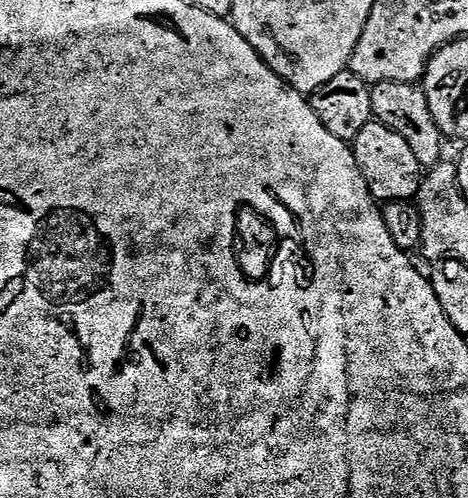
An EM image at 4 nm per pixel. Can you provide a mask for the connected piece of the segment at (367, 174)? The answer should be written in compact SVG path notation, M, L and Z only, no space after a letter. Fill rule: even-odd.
M374 120L359 131L359 136L355 136L351 145L355 160L359 164L359 172L363 172L363 180L367 180L367 188L378 203L408 202L416 199L421 187L423 167L415 157L415 152L411 152L411 144L407 144L407 140L399 136L399 132Z

